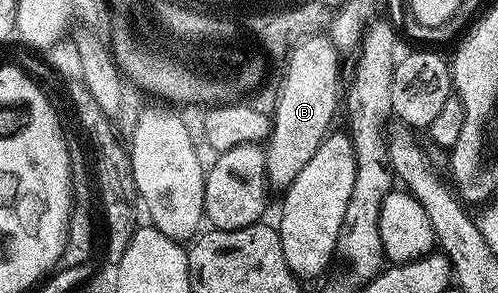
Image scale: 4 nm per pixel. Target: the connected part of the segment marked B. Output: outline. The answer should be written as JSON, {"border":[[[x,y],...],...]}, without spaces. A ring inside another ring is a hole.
{"border":[[[312,36],[295,49],[293,63],[288,60],[283,63],[285,76],[277,91],[277,104],[271,110],[271,134],[266,152],[267,178],[274,188],[287,188],[299,177],[303,165],[311,161],[315,149],[319,149],[334,126],[333,118],[339,115],[343,95],[341,59],[337,55],[338,46],[330,46],[325,40]]]}

